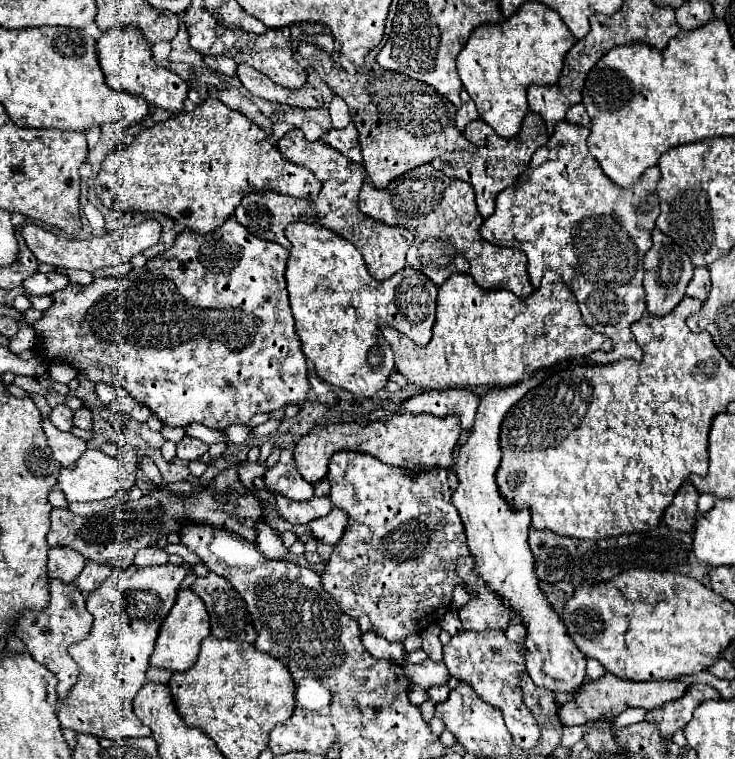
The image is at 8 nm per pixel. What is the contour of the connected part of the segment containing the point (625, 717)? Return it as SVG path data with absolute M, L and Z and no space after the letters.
M625 709L613 723L615 727L625 727L625 725L633 725L633 723L639 723L643 721L647 711L641 711L641 709Z

